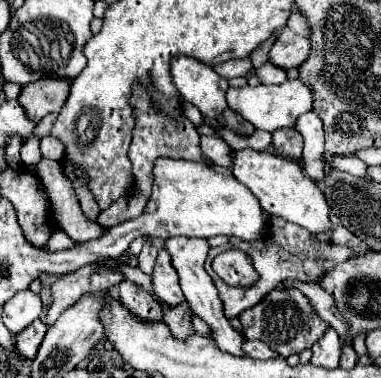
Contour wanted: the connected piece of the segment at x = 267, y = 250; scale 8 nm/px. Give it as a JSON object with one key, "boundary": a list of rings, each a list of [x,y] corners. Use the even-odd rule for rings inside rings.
{"boundary":[[[271,216],[269,218],[269,224],[271,224],[271,234],[261,238],[261,240],[255,240],[255,242],[241,242],[237,248],[247,252],[255,264],[255,270],[259,272],[259,282],[249,286],[247,290],[239,290],[239,288],[233,288],[233,286],[227,286],[211,268],[209,262],[205,262],[205,270],[207,274],[213,278],[213,284],[217,286],[219,290],[219,298],[223,302],[223,312],[227,318],[237,318],[243,310],[255,306],[257,302],[261,302],[279,282],[287,280],[287,278],[295,278],[295,280],[303,280],[303,282],[315,282],[321,278],[321,274],[329,272],[335,264],[341,264],[345,260],[349,260],[349,256],[353,254],[351,248],[347,246],[335,246],[335,244],[329,244],[329,242],[315,242],[313,236],[297,226],[297,224],[289,224],[285,220],[279,220],[277,216]]]}

